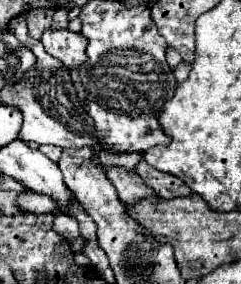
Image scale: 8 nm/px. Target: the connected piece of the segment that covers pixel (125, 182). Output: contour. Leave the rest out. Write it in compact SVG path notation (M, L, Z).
M108 167L104 169L106 177L116 187L116 193L124 205L134 205L138 199L152 195L152 189L138 177L136 171L128 171L122 167Z

